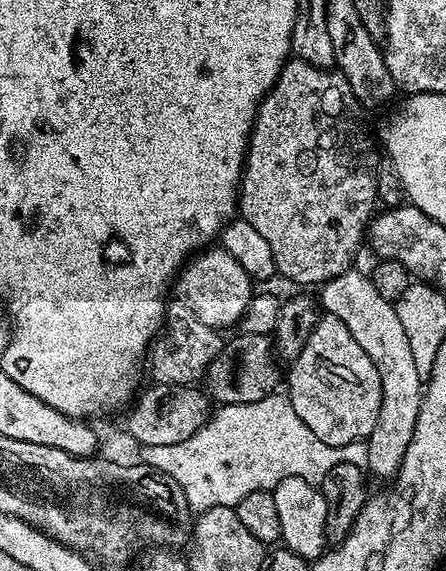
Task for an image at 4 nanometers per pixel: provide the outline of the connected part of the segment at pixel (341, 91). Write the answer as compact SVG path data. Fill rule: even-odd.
M298 59L288 60L286 67L281 71L277 83L263 96L263 102L259 104L259 110L255 116L255 122L251 128L251 138L247 144L247 160L243 162L243 175L239 182L238 212L242 220L247 221L265 238L269 247L273 250L273 259L278 276L287 281L299 285L295 287L307 287L303 285L315 285L321 287L329 279L341 275L346 269L356 264L355 256L359 248L364 248L365 238L369 233L369 226L373 220L373 214L377 209L377 179L379 173L380 150L377 148L376 138L367 130L367 121L363 118L364 106L353 95L353 87L345 79L345 75L335 69L322 69L313 67L313 63L305 63Z

